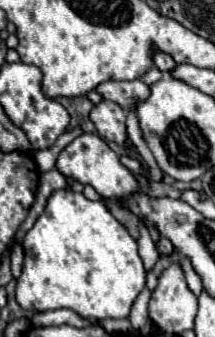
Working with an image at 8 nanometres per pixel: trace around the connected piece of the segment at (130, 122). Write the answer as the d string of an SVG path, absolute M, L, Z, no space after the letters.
M129 112L129 114L127 114L127 122L125 122L125 126L127 126L127 136L129 136L129 140L135 144L135 148L137 148L137 150L139 150L139 154L141 154L141 158L143 158L143 160L145 160L145 164L149 166L149 172L151 172L153 180L155 180L155 182L161 182L161 180L163 180L163 176L161 176L159 168L157 168L157 162L155 162L155 158L153 158L151 150L147 148L145 140L141 138L141 128L139 128L137 116L135 116L133 112Z

